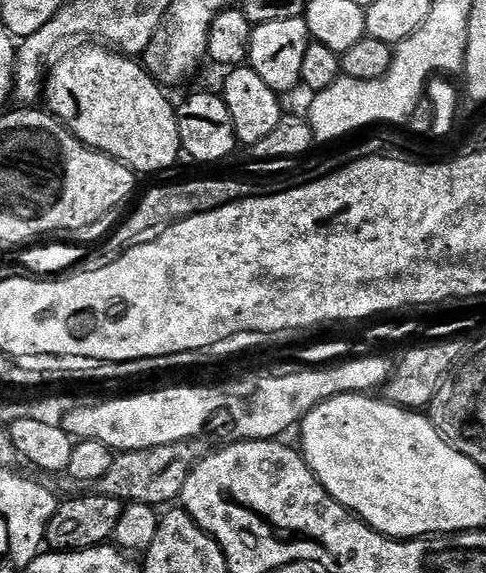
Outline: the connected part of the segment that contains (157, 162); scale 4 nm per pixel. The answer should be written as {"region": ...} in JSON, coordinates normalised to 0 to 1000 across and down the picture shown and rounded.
{"region":[[[177,73],[171,84],[138,94],[101,120],[91,141],[91,182],[105,202],[132,216],[160,244],[185,258],[212,265],[249,286],[261,286],[278,302],[333,300],[377,271],[360,183],[340,168],[327,147],[282,103],[253,98],[202,73]]]}

